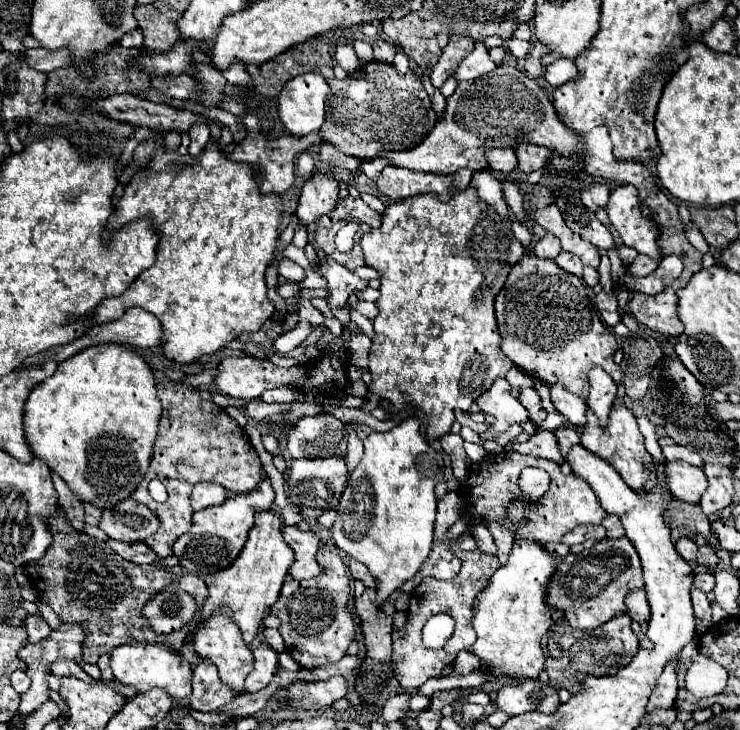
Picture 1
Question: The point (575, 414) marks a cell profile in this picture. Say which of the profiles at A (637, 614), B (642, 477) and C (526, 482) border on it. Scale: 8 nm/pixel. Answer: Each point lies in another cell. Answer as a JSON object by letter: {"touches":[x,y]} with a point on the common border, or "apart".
{"A":"apart","B":{"touches":[585,418]},"C":"apart"}

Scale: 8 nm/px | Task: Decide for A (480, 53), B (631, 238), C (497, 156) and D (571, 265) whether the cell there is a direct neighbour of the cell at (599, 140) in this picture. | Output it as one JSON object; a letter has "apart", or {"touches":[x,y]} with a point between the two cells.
{"A":{"touches":[480,76]},"B":{"touches":[645,213]},"C":{"touches":[494,148]},"D":"apart"}

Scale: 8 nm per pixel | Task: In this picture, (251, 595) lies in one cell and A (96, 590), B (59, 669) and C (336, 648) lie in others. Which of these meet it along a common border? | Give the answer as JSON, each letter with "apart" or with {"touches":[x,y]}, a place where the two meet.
{"A":{"touches":[207,593]},"B":"apart","C":{"touches":[276,600]}}

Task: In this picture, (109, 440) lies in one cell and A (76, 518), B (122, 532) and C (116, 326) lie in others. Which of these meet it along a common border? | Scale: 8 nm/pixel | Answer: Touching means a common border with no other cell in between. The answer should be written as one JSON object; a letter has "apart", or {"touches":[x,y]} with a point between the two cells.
{"A":{"touches":[67,485]},"B":{"touches":[116,504]},"C":{"touches":[100,344]}}

